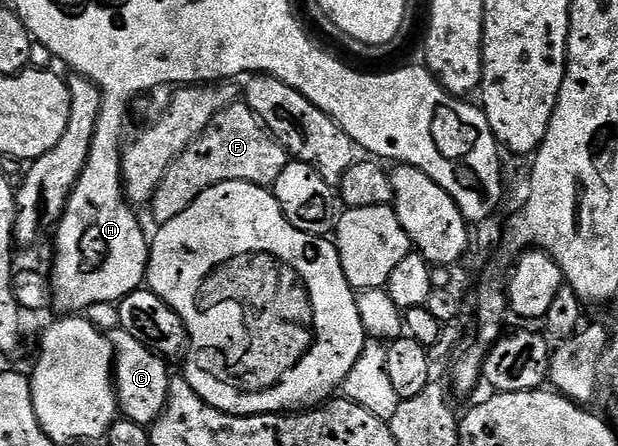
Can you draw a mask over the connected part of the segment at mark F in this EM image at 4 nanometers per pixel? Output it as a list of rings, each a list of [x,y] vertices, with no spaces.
[[[232,101],[220,110],[206,130],[190,142],[187,150],[167,169],[151,197],[149,209],[156,223],[162,224],[173,220],[173,216],[181,216],[181,212],[185,212],[185,208],[189,208],[189,204],[201,196],[201,192],[222,182],[241,180],[258,186],[274,187],[277,176],[281,176],[288,161],[286,148],[268,132],[257,115],[248,108],[246,101]]]

